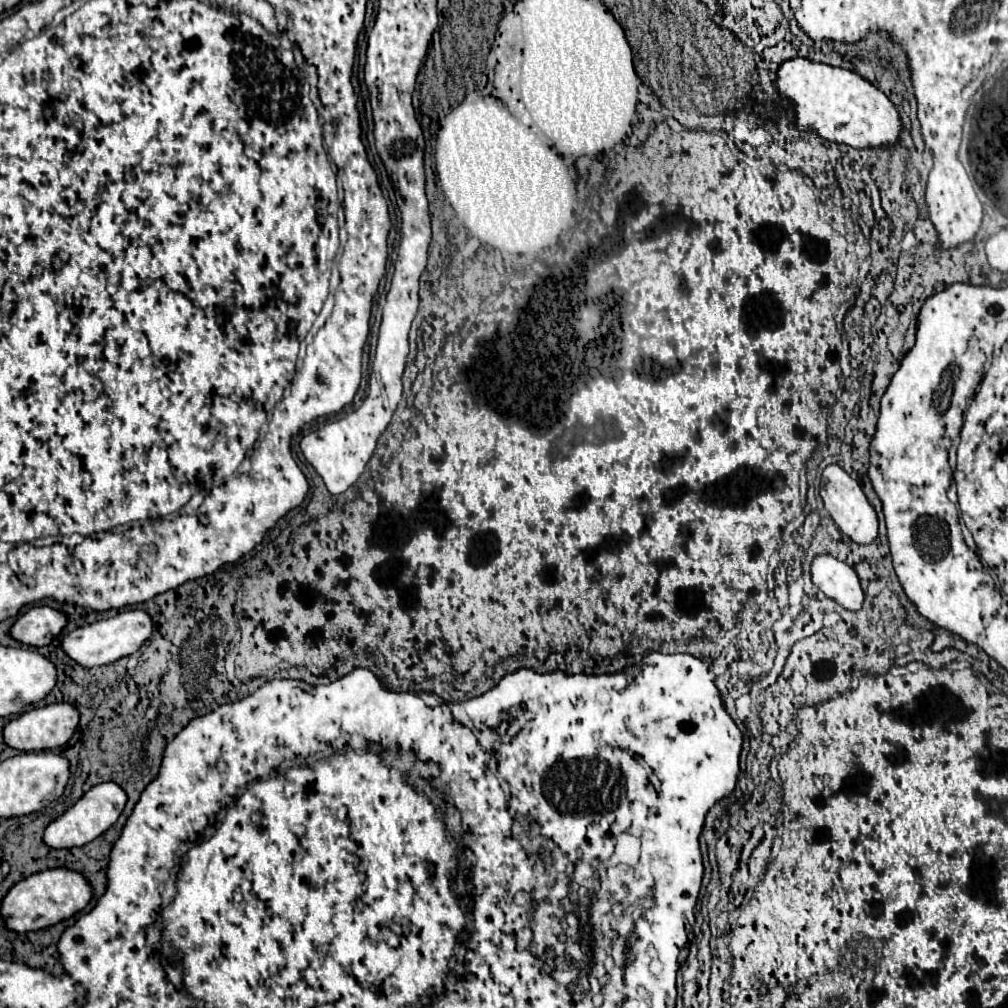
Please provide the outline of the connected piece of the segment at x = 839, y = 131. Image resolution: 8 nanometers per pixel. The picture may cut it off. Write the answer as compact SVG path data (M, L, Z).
M791 58L779 64L775 74L779 98L791 104L791 120L801 132L817 132L821 138L849 144L853 148L893 146L901 132L901 122L893 102L863 80L857 72L817 64L807 58Z

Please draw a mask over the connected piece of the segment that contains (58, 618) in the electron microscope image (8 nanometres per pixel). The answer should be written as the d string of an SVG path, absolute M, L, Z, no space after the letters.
M33 606L11 626L11 636L27 646L47 646L63 630L65 614L49 606Z

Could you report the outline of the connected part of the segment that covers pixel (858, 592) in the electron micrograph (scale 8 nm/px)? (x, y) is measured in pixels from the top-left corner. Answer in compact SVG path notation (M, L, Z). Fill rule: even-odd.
M829 554L817 556L811 566L813 584L829 598L845 606L847 610L861 610L865 592L861 588L859 576L843 560L837 560Z

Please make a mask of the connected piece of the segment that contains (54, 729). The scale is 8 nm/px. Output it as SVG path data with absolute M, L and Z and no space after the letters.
M49 704L43 708L31 708L31 710L23 712L21 716L17 716L15 720L11 720L3 728L3 738L5 738L7 746L21 750L21 752L53 750L53 748L63 746L71 738L77 724L79 724L79 712L75 710L75 706L71 706L71 704Z

